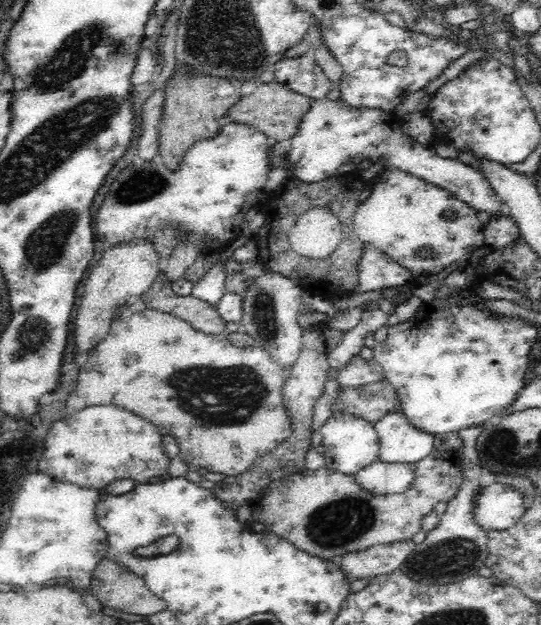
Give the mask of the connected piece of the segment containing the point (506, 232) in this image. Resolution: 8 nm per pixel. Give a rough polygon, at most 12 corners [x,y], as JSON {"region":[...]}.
{"region":[[509,216],[491,217],[483,244],[492,250],[515,247],[522,239]]}

